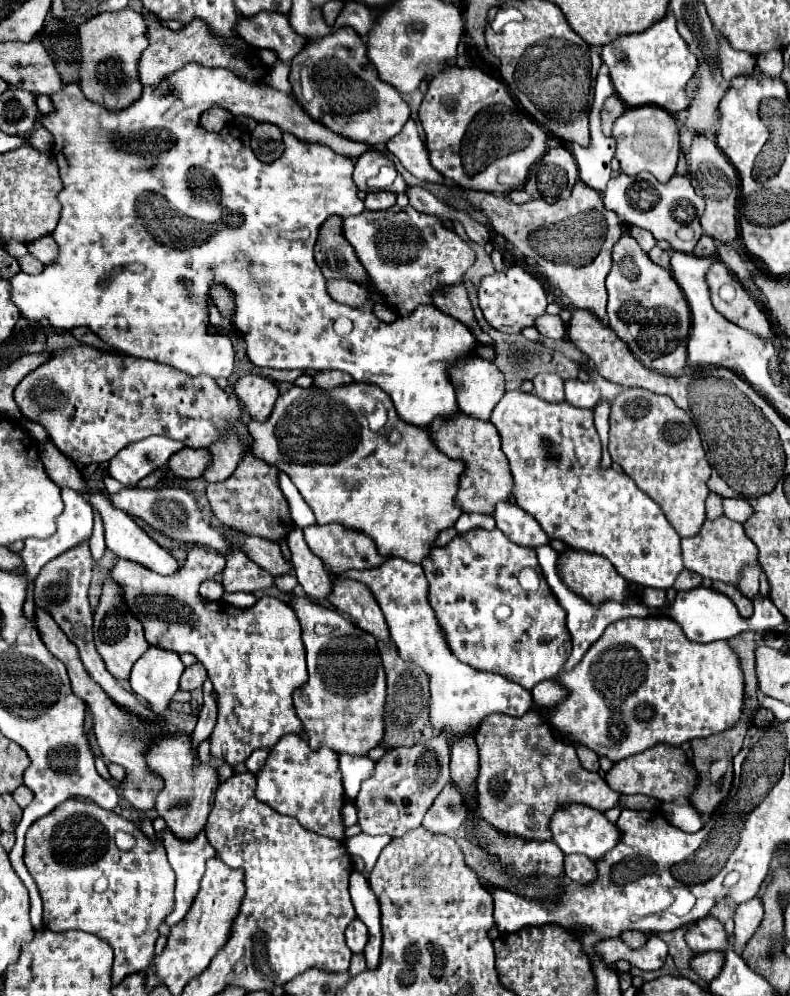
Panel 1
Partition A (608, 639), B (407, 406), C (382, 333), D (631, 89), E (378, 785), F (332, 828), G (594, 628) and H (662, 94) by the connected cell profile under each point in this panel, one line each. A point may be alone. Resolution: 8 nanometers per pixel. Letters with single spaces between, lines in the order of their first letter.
A
B C
D H
E
F
G

